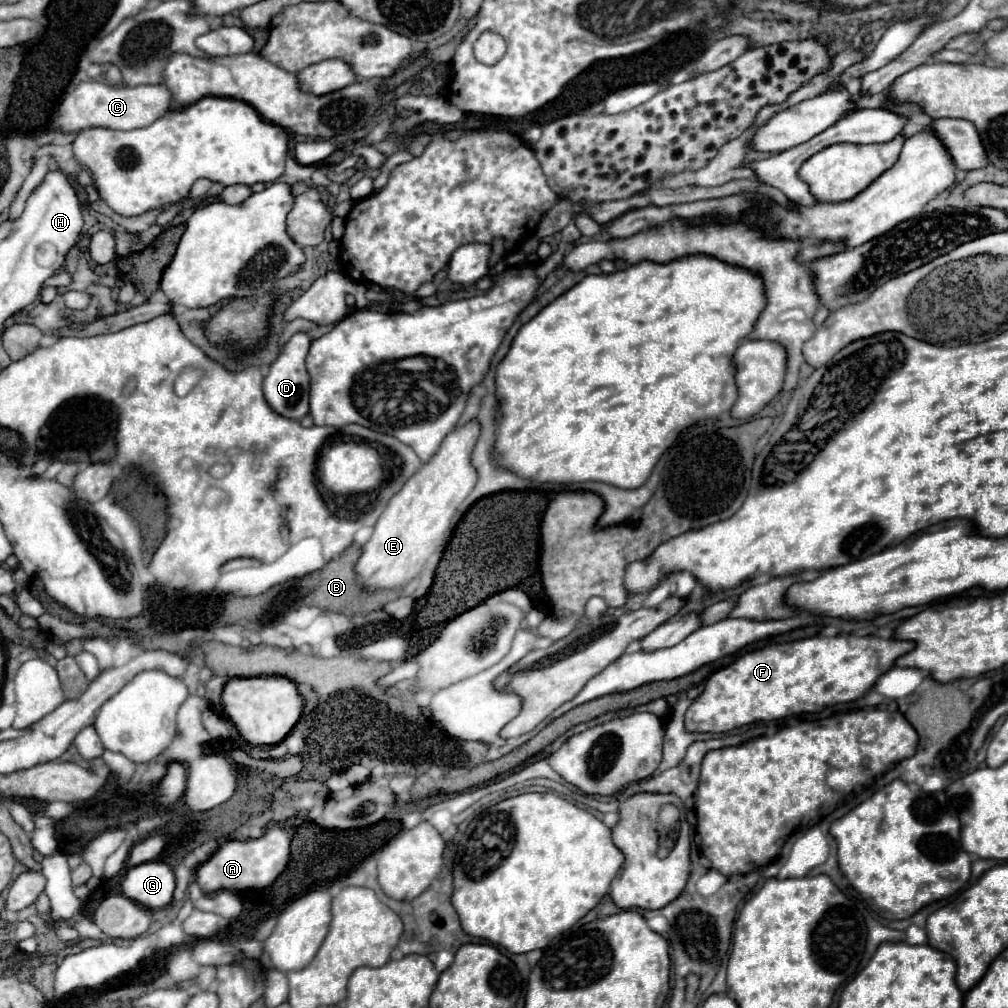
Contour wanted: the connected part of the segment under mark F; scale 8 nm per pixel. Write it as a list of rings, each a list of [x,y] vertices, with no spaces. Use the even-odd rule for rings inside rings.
[[[815,636],[745,652],[707,680],[703,694],[685,714],[685,728],[689,728],[689,732],[719,734],[753,722],[819,712],[831,704],[859,700],[887,670],[895,666],[897,658],[913,648],[915,642],[895,638]]]

